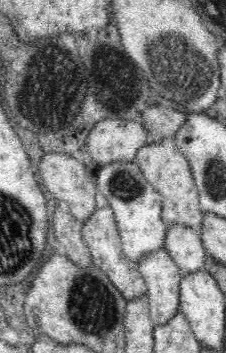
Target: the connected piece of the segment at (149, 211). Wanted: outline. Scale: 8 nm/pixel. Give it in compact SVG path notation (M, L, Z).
M115 162L98 165L93 172L97 193L103 194L113 210L121 245L127 260L137 262L145 253L164 249L168 223L161 217L163 200L147 181L134 162Z

